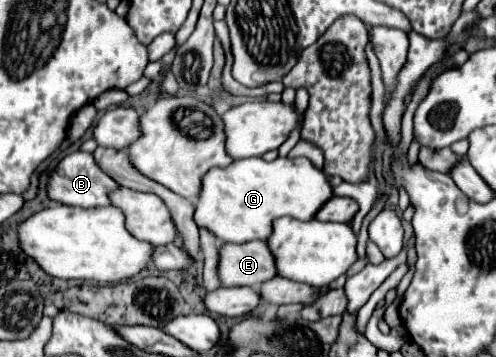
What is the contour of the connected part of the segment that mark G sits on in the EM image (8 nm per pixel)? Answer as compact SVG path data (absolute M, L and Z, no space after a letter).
M262 158L234 160L226 168L212 168L202 184L202 194L196 204L194 220L198 226L208 228L224 242L244 244L250 240L268 240L272 234L272 222L280 216L292 216L296 220L312 220L316 212L334 196L328 176L316 168L308 158L276 158L274 162L264 162Z

